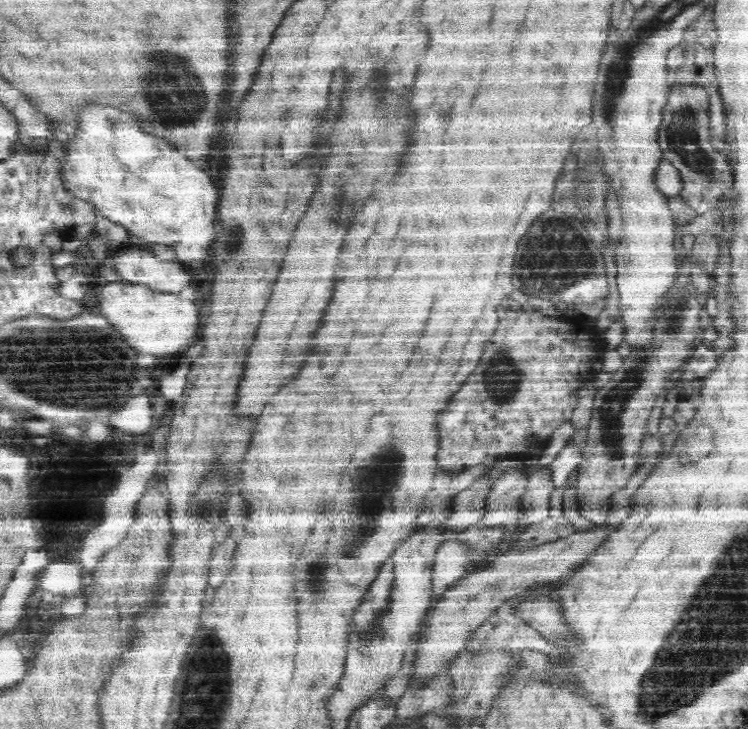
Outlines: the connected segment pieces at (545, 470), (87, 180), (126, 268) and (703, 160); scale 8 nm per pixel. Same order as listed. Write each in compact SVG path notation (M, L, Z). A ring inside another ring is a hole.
M544 464L541 468L536 468L529 476L528 492L524 495L524 508L526 510L538 510L538 508L548 508L550 498L555 490L553 481L552 465Z
M88 108L82 112L80 116L80 132L76 132L74 142L70 144L70 148L66 148L66 152L70 154L67 156L66 164L64 164L64 176L65 185L82 200L87 200L93 203L101 212L102 215L111 218L118 224L123 224L134 236L138 236L142 240L143 244L165 244L166 246L173 247L175 250L177 259L183 263L200 262L200 260L206 260L208 254L210 254L210 248L212 242L216 240L216 226L218 226L218 198L220 198L220 190L218 190L218 180L214 180L212 175L208 174L206 170L202 170L200 166L196 166L194 160L186 158L182 154L182 150L174 148L168 140L160 138L160 136L154 136L154 134L148 134L144 130L138 128L138 120L134 114L130 112L120 112L116 108Z
M126 250L112 258L120 280L144 283L160 292L180 292L194 282L192 270L180 262L160 261L146 250Z
M671 87L671 94L665 104L659 143L666 161L671 162L682 174L684 186L680 196L692 205L699 214L715 208L716 202L724 196L729 198L732 188L732 169L720 153L714 153L708 135L709 96L704 87Z

